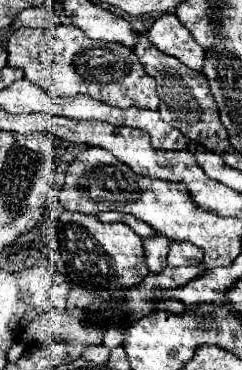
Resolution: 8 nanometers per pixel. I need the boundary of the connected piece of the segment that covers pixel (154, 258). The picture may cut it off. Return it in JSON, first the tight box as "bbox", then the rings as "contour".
{"bbox":[144,234,170,274],"contour":[[[160,234],[144,240],[144,256],[146,256],[146,266],[150,272],[154,272],[154,274],[162,272],[162,268],[166,266],[168,246],[170,246],[170,240]]]}

